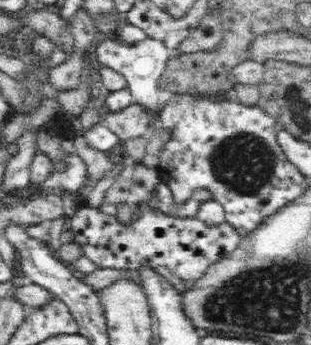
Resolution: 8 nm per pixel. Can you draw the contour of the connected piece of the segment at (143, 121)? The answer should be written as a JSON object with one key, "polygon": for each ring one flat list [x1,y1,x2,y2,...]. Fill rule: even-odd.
{"polygon":[[135,104,119,113,100,110,99,118,101,124,105,124,123,142,147,135,150,128,150,116,147,111]]}

